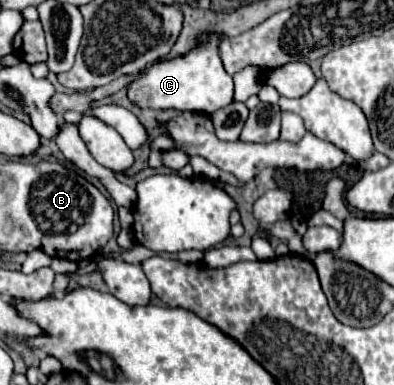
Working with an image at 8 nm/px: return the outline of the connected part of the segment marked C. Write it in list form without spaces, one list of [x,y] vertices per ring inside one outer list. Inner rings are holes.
[[[205,32],[197,38],[197,44],[181,56],[159,60],[149,64],[127,88],[129,100],[139,108],[153,110],[179,110],[179,112],[205,112],[215,110],[233,102],[233,80],[225,72],[219,58],[219,32]]]

